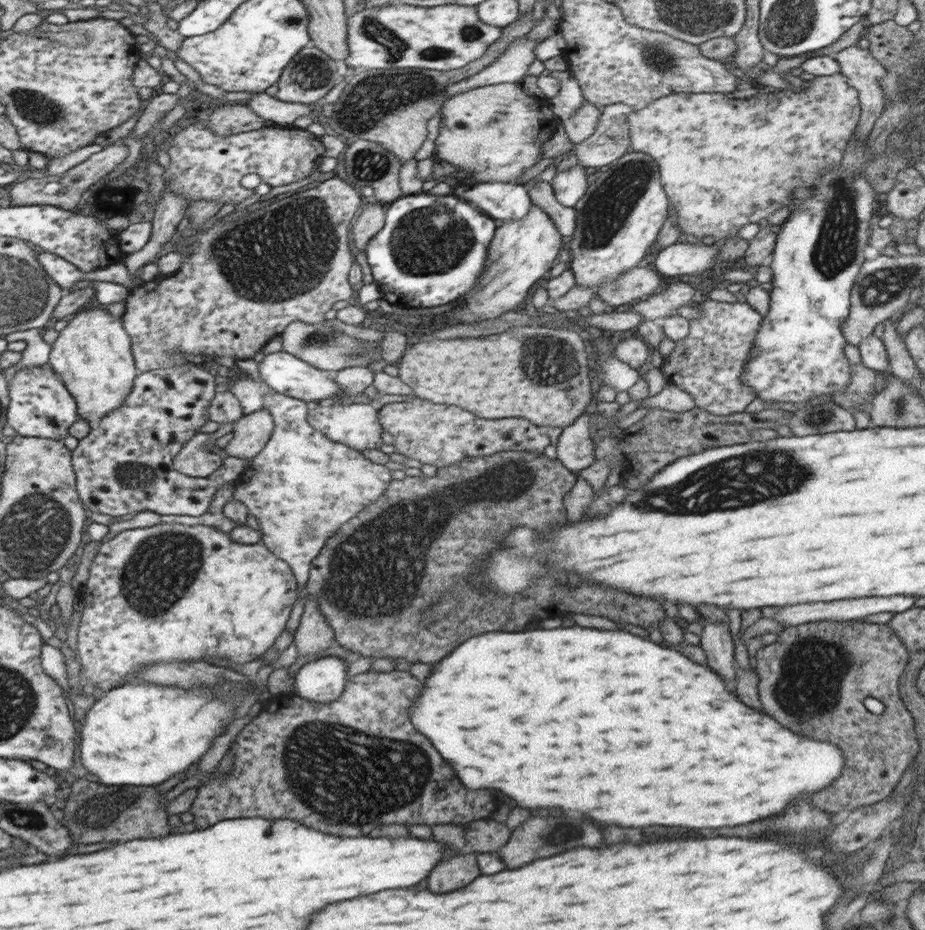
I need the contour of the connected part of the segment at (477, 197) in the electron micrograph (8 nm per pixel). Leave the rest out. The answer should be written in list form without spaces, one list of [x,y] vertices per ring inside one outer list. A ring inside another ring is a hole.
[[[476,182],[476,186],[460,186],[459,197],[470,204],[476,209],[484,212],[484,214],[492,217],[498,222],[512,219],[520,219],[530,213],[530,205],[532,200],[529,193],[520,183],[511,182]]]

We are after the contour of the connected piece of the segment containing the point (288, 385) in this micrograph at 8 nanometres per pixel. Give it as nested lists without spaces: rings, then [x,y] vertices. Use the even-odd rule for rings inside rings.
[[[285,351],[266,355],[262,363],[258,364],[258,373],[270,389],[307,403],[330,401],[341,394],[341,387],[335,382],[333,374],[311,366]]]

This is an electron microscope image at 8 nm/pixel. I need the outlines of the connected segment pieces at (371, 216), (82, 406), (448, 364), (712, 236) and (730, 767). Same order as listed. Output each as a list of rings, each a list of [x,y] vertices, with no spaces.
[[[369,200],[368,206],[355,217],[351,226],[350,238],[355,252],[364,251],[368,241],[382,229],[385,223],[386,208],[382,203]]]
[[[105,306],[79,311],[74,320],[68,322],[60,336],[51,345],[51,352],[47,365],[61,378],[63,386],[76,401],[76,412],[82,420],[104,418],[126,402],[128,394],[134,387],[134,378],[140,372],[137,370],[136,357],[132,352],[132,340],[124,328],[120,317],[114,317]]]
[[[518,326],[517,328],[510,328],[506,332],[500,334],[492,334],[492,336],[482,336],[482,338],[462,338],[462,340],[434,340],[428,344],[416,344],[410,346],[404,353],[404,356],[398,360],[397,366],[399,368],[399,379],[404,382],[411,390],[416,391],[416,397],[433,402],[434,404],[443,404],[452,406],[460,406],[472,414],[485,419],[500,419],[500,418],[522,418],[529,420],[536,426],[558,426],[564,428],[572,423],[582,413],[594,405],[592,398],[591,383],[589,379],[588,360],[591,355],[585,351],[585,343],[578,334],[578,330],[573,329],[559,329],[548,327],[535,326]]]
[[[836,73],[832,76],[818,76],[804,82],[802,91],[794,94],[791,88],[770,89],[758,87],[756,84],[745,89],[734,89],[733,93],[672,93],[668,96],[652,101],[648,106],[628,113],[629,138],[632,150],[650,154],[656,164],[660,166],[660,180],[669,198],[669,206],[677,211],[677,226],[682,234],[681,239],[688,234],[693,234],[700,241],[718,242],[738,236],[738,230],[745,224],[764,222],[777,208],[787,206],[790,210],[794,207],[795,199],[792,198],[794,188],[798,186],[811,187],[814,181],[820,179],[824,169],[838,167],[843,158],[848,142],[854,135],[861,116],[860,100],[858,92],[848,84],[848,78],[844,74]]]
[[[572,626],[528,632],[488,632],[474,636],[434,666],[432,676],[426,680],[426,690],[422,692],[422,698],[418,698],[412,710],[412,718],[418,732],[432,740],[436,750],[454,766],[458,778],[468,788],[496,788],[524,808],[556,806],[562,810],[578,810],[604,824],[620,824],[634,828],[654,824],[680,824],[686,828],[720,828],[772,818],[786,810],[802,794],[812,794],[830,786],[844,768],[844,755],[836,744],[814,742],[786,730],[768,714],[762,714],[742,704],[732,692],[726,690],[724,680],[708,666],[696,664],[676,650],[662,648],[660,644],[654,644],[646,638],[634,636],[624,630],[612,632]]]

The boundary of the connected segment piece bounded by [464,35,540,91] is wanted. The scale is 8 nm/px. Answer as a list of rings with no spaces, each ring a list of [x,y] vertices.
[[[526,35],[512,39],[504,53],[498,55],[494,62],[464,79],[466,91],[492,84],[521,82],[530,64],[537,59],[534,50],[538,44],[540,39],[528,39]]]

